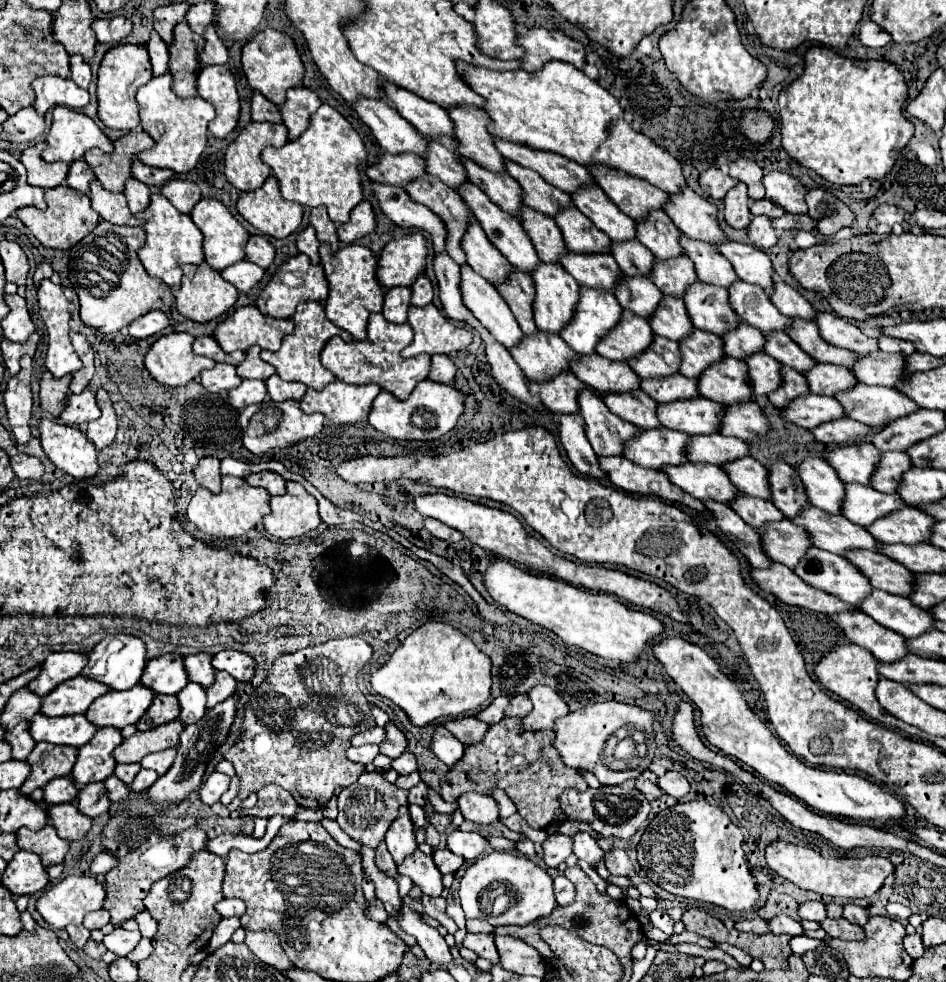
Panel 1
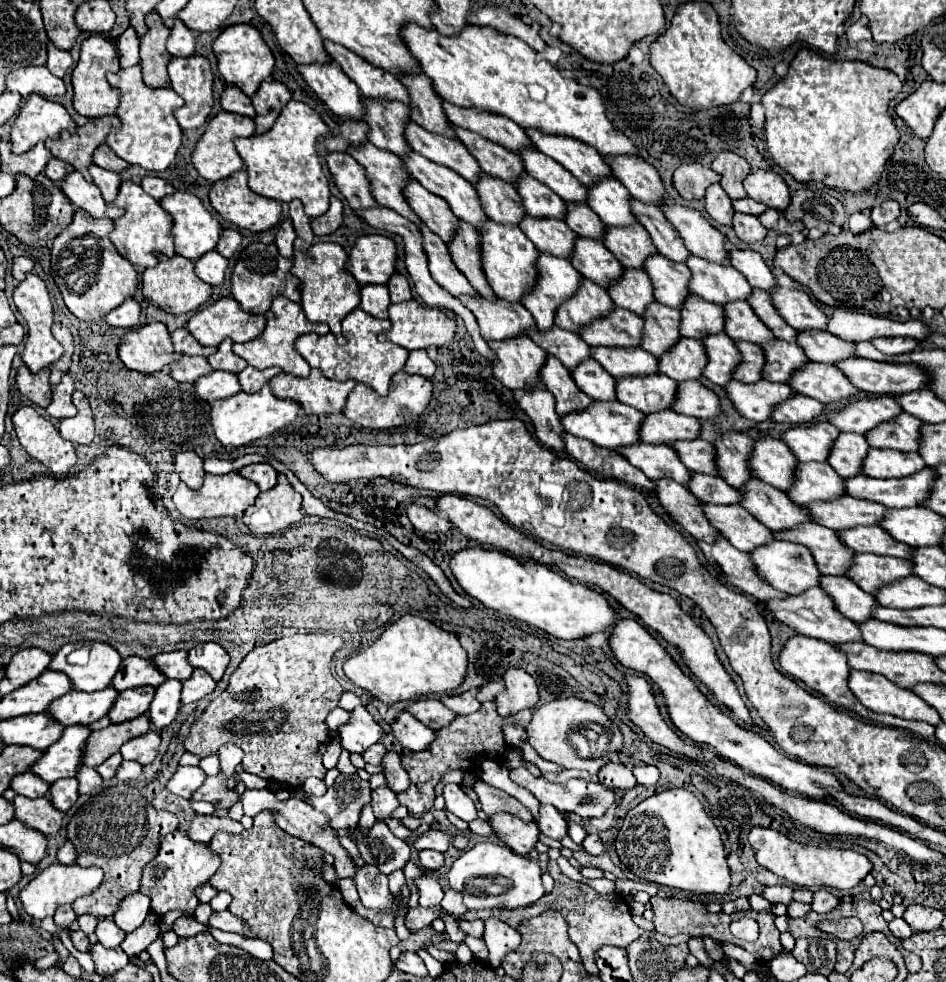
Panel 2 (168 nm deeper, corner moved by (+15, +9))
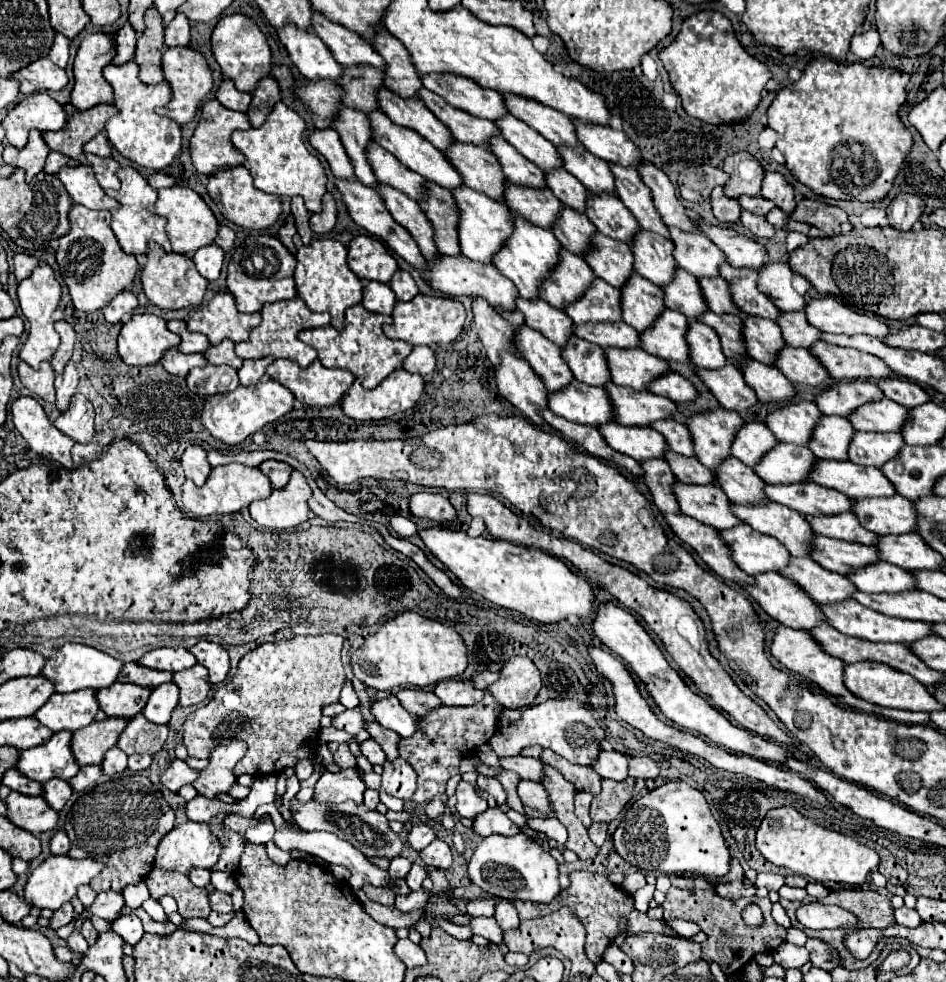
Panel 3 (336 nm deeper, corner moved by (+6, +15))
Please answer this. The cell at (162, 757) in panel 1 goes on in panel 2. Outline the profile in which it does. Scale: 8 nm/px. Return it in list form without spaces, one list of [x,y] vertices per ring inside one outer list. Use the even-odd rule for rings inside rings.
[[[149,731],[147,735],[141,735],[141,737],[125,743],[121,747],[121,755],[123,755],[123,759],[133,759],[141,765],[149,765],[157,757],[159,743],[161,743],[159,735],[155,731]]]

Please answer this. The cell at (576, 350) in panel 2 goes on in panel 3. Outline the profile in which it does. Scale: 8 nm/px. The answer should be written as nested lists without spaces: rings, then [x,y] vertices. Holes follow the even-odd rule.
[[[516,299],[516,307],[524,313],[526,325],[540,331],[544,337],[548,337],[556,345],[566,345],[568,337],[572,335],[572,321],[566,317],[562,309],[554,309],[552,305],[546,305],[542,299]]]

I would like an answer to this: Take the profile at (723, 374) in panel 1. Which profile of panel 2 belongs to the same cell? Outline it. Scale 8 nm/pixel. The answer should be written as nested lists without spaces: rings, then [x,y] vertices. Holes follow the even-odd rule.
[[[683,337],[681,343],[669,355],[661,357],[661,373],[675,379],[677,383],[689,379],[701,379],[703,369],[707,367],[709,357],[705,345],[697,339]]]

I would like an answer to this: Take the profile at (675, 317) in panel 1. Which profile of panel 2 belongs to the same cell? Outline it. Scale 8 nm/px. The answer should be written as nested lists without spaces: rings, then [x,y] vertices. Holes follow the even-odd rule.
[[[625,269],[625,281],[617,283],[617,287],[613,287],[613,291],[607,293],[617,303],[617,307],[625,307],[639,317],[643,317],[647,307],[655,303],[653,283],[643,269],[641,271]]]

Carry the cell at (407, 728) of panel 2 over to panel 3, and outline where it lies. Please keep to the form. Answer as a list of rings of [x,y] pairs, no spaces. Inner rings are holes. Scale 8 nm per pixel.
[[[394,695],[376,701],[372,705],[372,713],[382,727],[396,731],[400,737],[410,737],[410,733],[414,733],[414,725],[418,723],[412,713],[402,709],[400,701]]]

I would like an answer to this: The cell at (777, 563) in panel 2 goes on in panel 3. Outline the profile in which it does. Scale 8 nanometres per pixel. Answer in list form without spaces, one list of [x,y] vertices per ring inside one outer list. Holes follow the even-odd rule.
[[[738,523],[730,529],[724,529],[724,531],[718,531],[720,539],[730,547],[730,557],[734,561],[734,565],[738,569],[742,569],[744,573],[748,575],[754,575],[754,573],[764,573],[764,571],[778,571],[782,569],[782,565],[790,559],[790,553],[786,551],[786,547],[782,543],[778,543],[778,539],[770,537],[770,535],[762,535],[754,529],[750,529],[750,525],[746,523]]]

